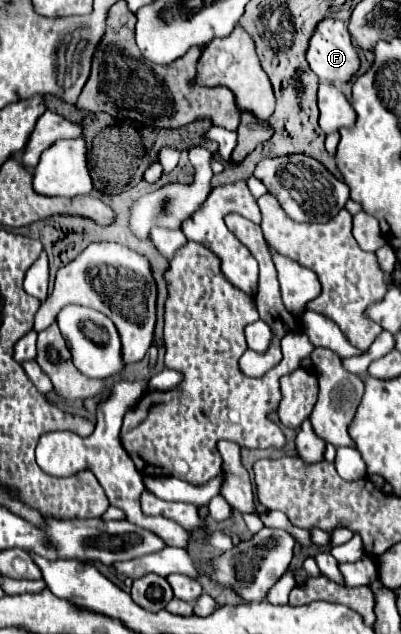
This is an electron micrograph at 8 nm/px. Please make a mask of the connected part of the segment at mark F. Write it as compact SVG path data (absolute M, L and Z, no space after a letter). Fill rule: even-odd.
M326 18L310 40L306 60L312 72L330 84L346 84L360 68L358 48L352 44L344 20Z

